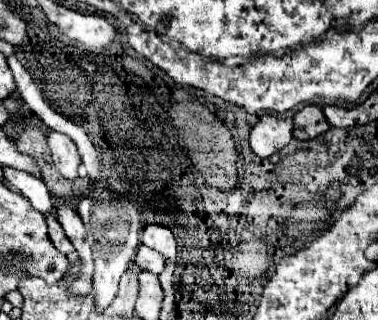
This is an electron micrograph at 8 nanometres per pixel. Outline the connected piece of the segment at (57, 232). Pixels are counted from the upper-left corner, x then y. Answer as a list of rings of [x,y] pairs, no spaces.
[[[55,209],[51,213],[45,213],[45,221],[47,221],[47,227],[49,227],[49,239],[51,243],[61,251],[61,253],[71,253],[73,251],[73,245],[71,241],[65,237],[65,231],[63,227],[59,225],[59,221],[55,219]]]

